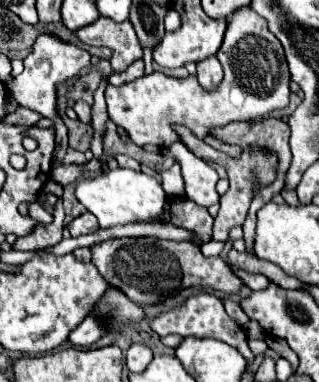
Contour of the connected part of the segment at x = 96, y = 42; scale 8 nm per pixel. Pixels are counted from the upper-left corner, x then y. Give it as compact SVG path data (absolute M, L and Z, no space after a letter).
M99 18L87 28L77 30L77 36L93 46L109 46L113 50L113 72L123 72L133 60L143 58L141 44L129 20L117 24L115 20Z

